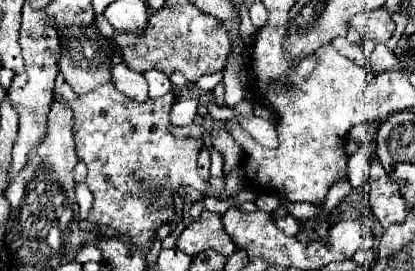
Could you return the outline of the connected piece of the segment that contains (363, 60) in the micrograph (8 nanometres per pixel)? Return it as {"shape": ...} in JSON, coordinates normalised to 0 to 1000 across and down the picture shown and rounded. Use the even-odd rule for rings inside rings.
{"shape":[[[812,137],[798,159],[817,199],[843,218],[858,240],[872,247],[887,240],[887,214],[877,203],[870,170],[843,159],[831,137]]]}

